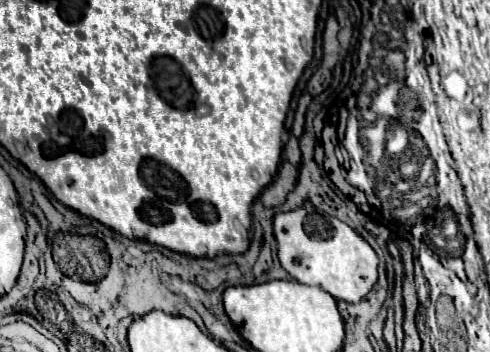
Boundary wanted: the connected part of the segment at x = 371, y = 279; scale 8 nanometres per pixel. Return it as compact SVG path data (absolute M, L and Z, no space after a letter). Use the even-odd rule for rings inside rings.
M310 201L302 207L274 215L274 237L282 267L300 283L328 291L334 299L358 303L378 279L378 255L344 221L318 211Z

